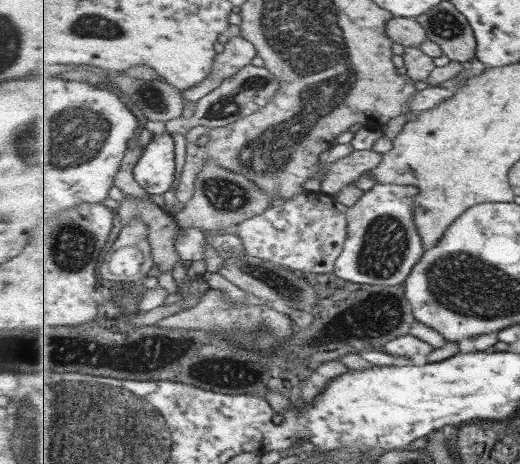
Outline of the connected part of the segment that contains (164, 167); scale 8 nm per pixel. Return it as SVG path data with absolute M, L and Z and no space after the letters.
M171 133L153 137L134 168L135 180L149 195L163 195L175 182L176 145Z

